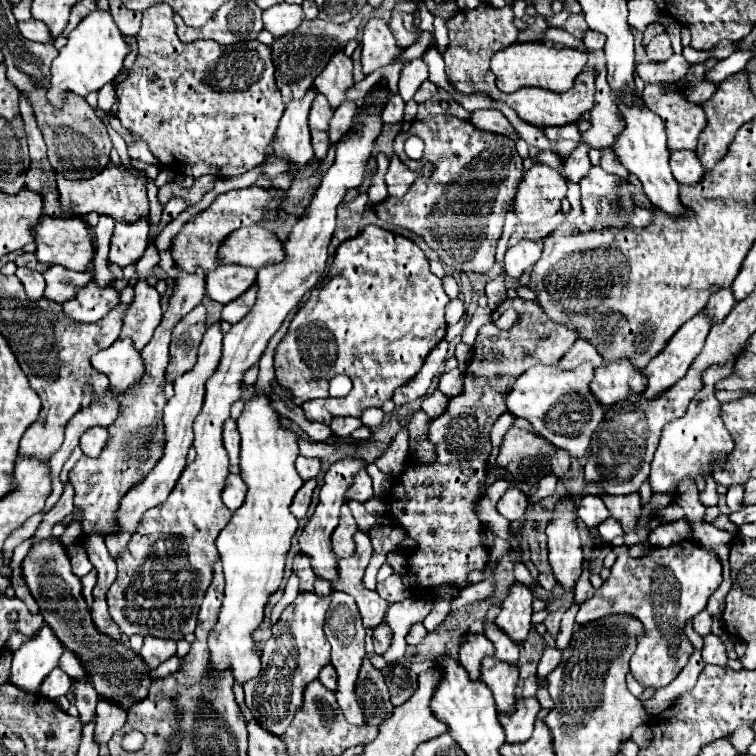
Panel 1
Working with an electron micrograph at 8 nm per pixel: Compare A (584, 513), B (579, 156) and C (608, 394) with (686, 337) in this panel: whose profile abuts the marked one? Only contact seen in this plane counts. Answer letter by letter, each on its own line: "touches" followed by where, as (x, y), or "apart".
A: apart
B: apart
C: touches (646, 381)

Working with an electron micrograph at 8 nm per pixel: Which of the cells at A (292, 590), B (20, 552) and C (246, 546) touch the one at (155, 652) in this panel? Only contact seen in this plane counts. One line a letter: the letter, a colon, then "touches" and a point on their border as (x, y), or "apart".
A: apart
B: apart
C: apart

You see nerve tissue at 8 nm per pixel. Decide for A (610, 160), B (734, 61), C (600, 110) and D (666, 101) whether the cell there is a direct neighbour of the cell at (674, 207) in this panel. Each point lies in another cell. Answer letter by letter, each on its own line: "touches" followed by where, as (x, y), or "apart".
A: touches (619, 159)
B: apart
C: touches (623, 122)
D: touches (660, 119)

